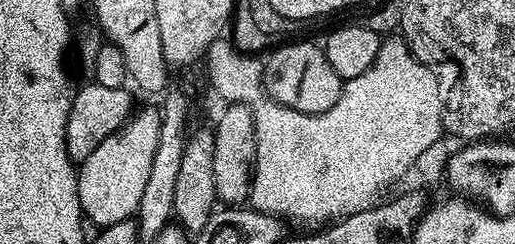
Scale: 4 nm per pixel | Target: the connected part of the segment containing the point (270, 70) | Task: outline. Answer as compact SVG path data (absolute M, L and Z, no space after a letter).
M289 41L267 56L269 59L264 63L264 90L284 107L317 115L338 101L342 80L338 73L334 73L334 65L326 61L323 46L296 42Z

